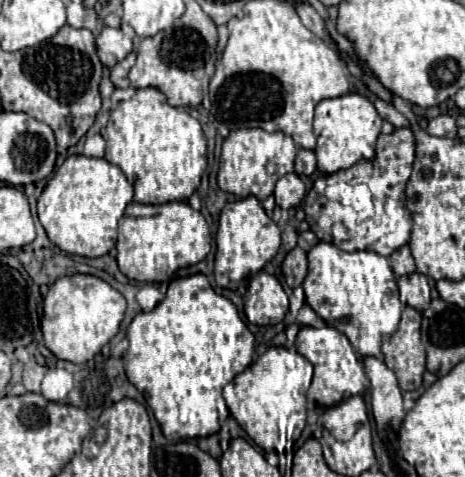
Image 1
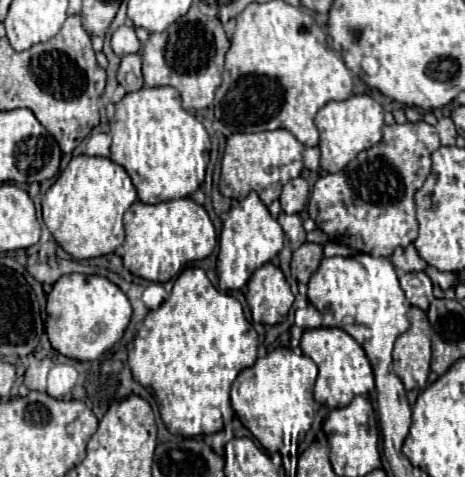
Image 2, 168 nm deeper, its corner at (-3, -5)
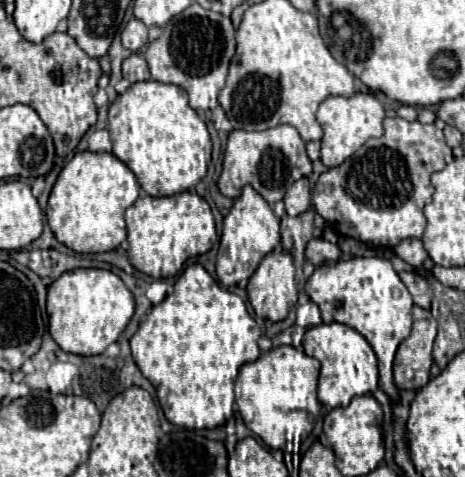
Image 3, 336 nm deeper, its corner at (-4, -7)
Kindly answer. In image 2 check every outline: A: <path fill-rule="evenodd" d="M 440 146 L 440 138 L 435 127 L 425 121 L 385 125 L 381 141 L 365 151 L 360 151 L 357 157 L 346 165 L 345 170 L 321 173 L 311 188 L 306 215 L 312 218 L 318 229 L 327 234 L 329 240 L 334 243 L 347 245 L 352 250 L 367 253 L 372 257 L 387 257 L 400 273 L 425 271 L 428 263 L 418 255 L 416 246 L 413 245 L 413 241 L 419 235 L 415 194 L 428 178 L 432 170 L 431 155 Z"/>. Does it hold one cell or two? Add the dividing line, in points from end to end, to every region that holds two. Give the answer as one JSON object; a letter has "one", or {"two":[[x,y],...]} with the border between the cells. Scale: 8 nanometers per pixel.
{"A":{"two":[[412,244],[399,246],[389,257]]}}

